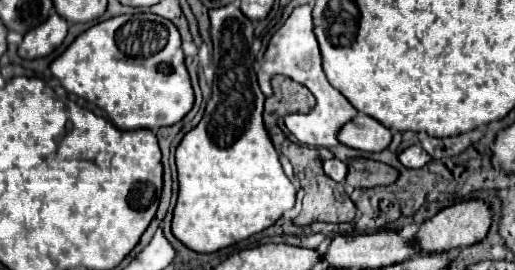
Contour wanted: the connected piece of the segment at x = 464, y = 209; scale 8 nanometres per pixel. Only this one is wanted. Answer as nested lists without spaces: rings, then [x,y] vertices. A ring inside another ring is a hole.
[[[481,199],[461,201],[439,211],[433,219],[425,221],[421,225],[421,231],[415,235],[415,243],[421,247],[421,251],[451,251],[481,241],[487,235],[491,223],[493,223],[493,209],[489,207],[489,203]]]

